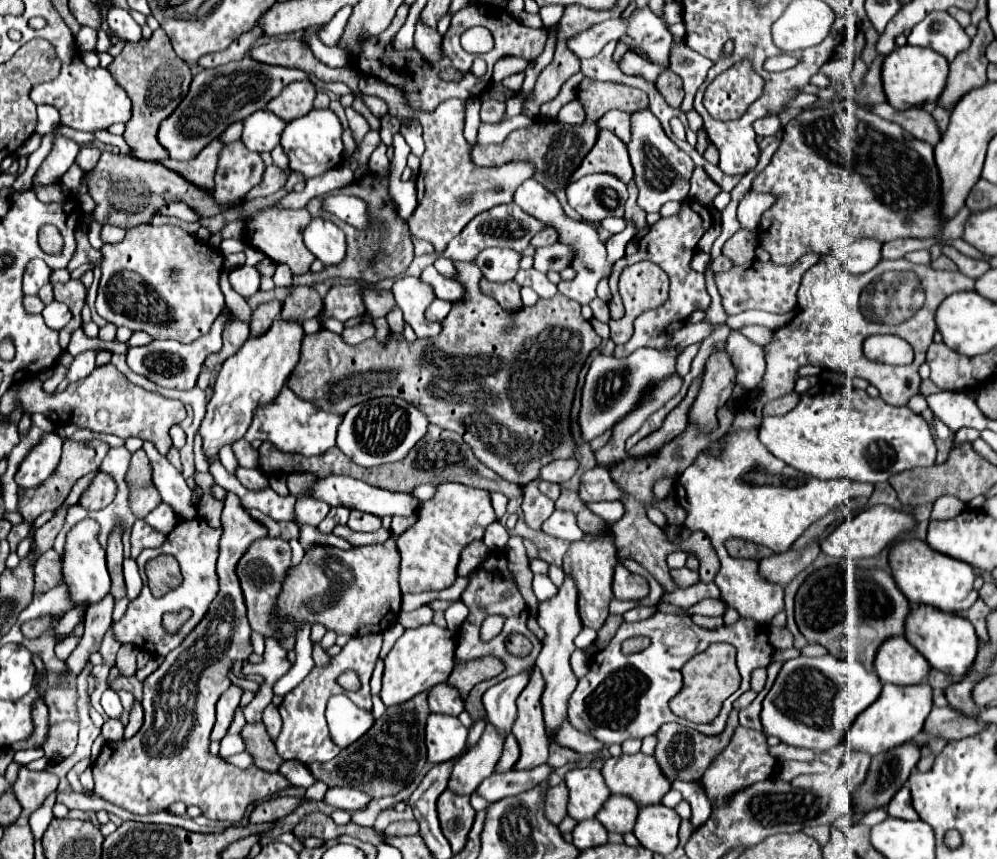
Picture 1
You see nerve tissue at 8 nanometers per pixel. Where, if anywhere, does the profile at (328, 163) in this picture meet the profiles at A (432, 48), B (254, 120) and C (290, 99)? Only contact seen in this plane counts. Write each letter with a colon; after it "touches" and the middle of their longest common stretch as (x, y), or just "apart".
A: apart
B: touches (282, 133)
C: touches (301, 116)

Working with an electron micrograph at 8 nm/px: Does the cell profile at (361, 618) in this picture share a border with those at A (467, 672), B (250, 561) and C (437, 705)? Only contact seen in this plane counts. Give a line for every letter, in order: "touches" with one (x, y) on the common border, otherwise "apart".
A: apart
B: touches (275, 600)
C: apart

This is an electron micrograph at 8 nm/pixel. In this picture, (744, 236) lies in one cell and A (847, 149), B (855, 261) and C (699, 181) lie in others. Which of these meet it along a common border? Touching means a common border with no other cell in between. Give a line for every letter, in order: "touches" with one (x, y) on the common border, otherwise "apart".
A: touches (758, 238)
B: apart
C: apart

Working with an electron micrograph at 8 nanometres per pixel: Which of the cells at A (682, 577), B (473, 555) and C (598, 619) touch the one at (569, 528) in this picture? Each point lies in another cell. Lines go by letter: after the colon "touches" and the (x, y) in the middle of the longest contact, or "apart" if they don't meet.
A: apart
B: apart
C: touches (579, 540)

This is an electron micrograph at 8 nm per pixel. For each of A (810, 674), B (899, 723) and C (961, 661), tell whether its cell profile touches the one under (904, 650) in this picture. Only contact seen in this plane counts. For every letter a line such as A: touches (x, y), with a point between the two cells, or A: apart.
A: touches (879, 679)
B: touches (905, 685)
C: touches (918, 651)

